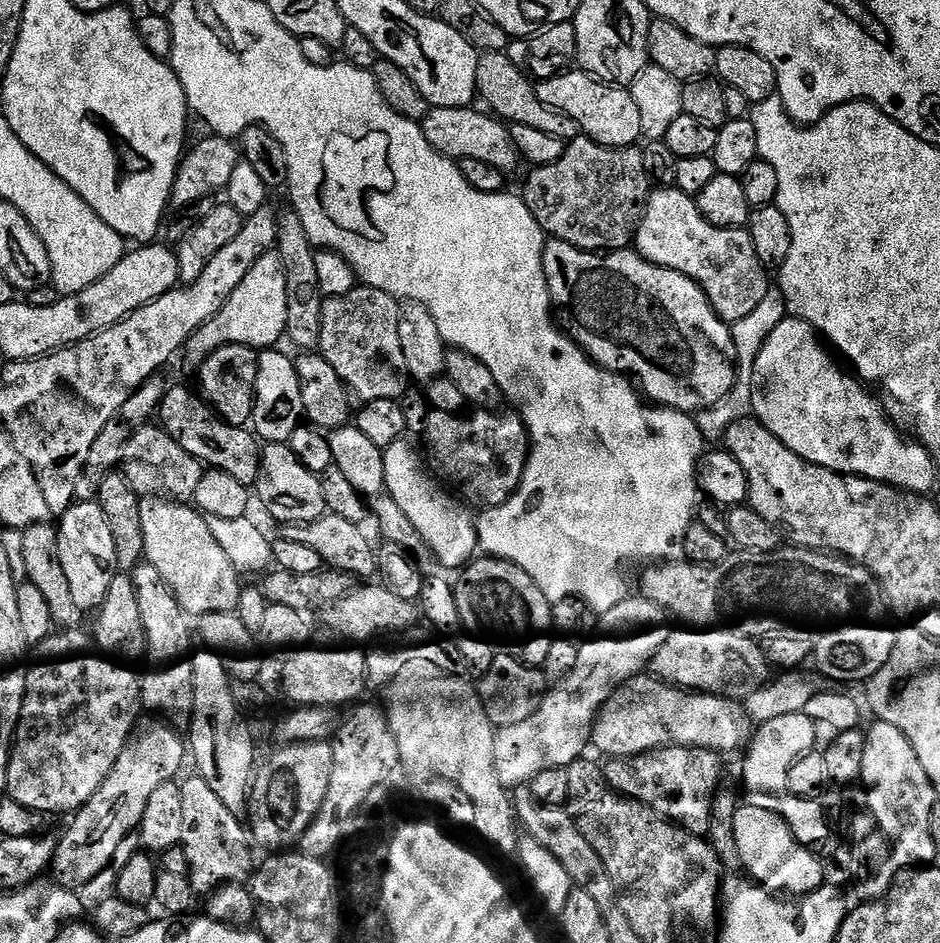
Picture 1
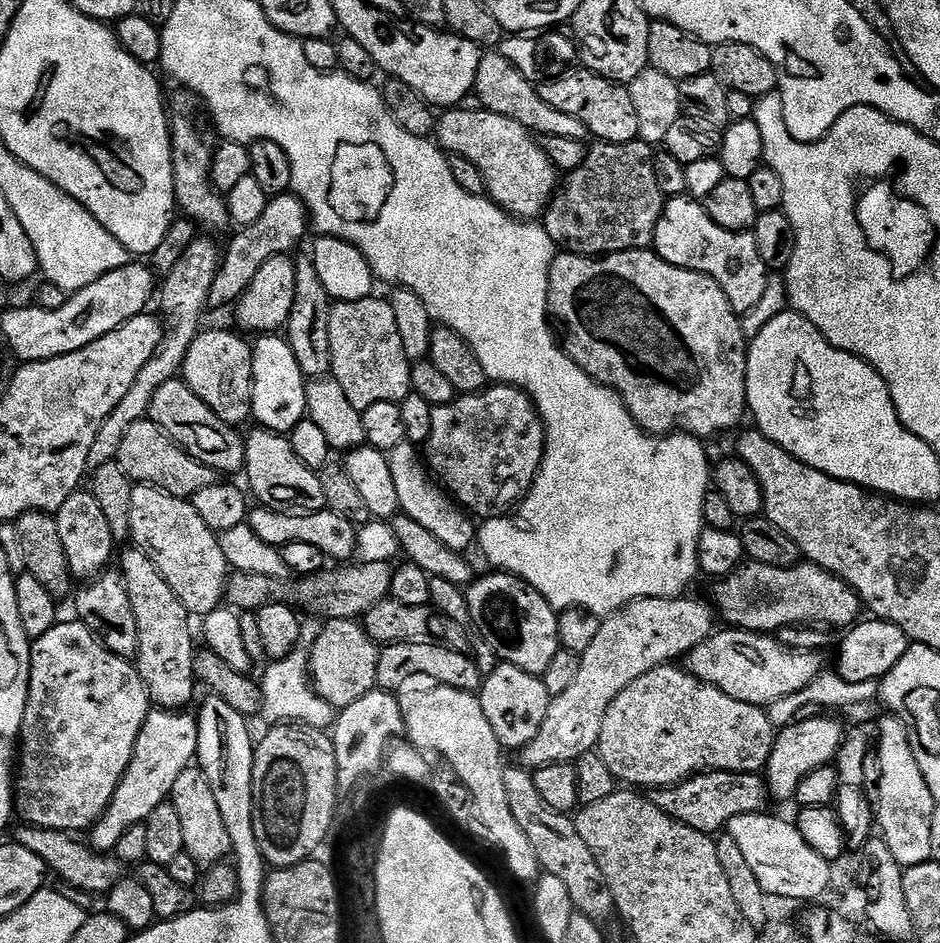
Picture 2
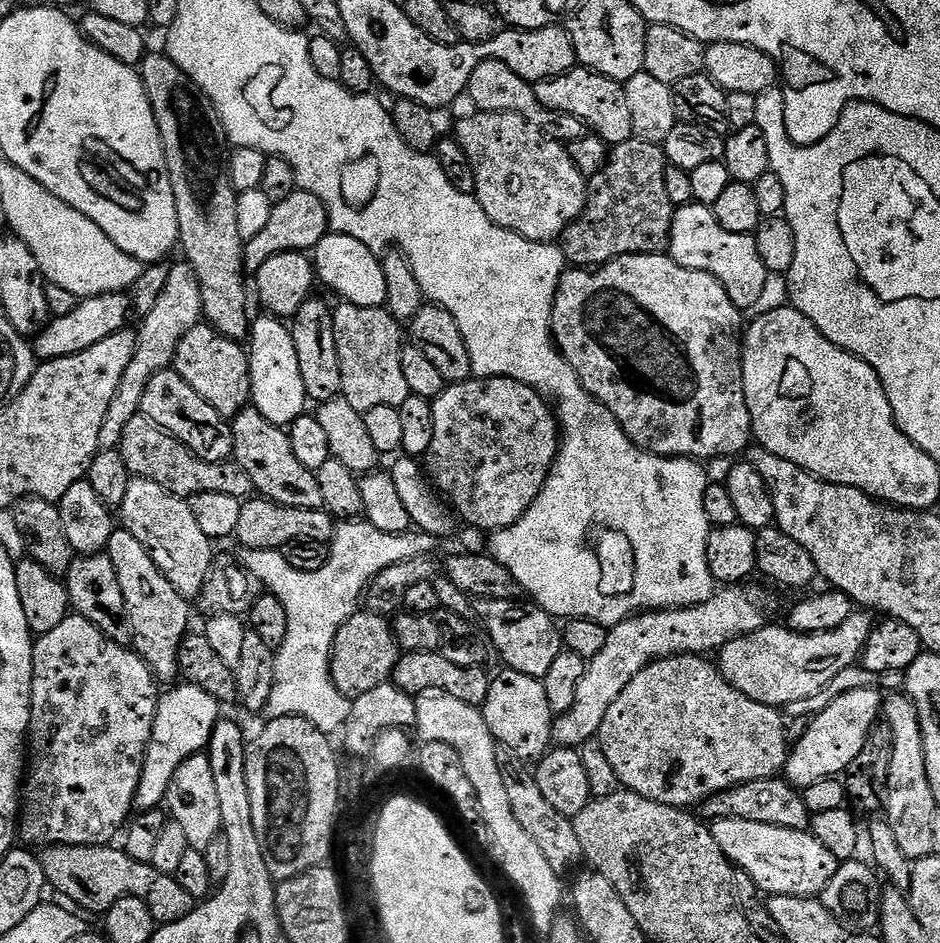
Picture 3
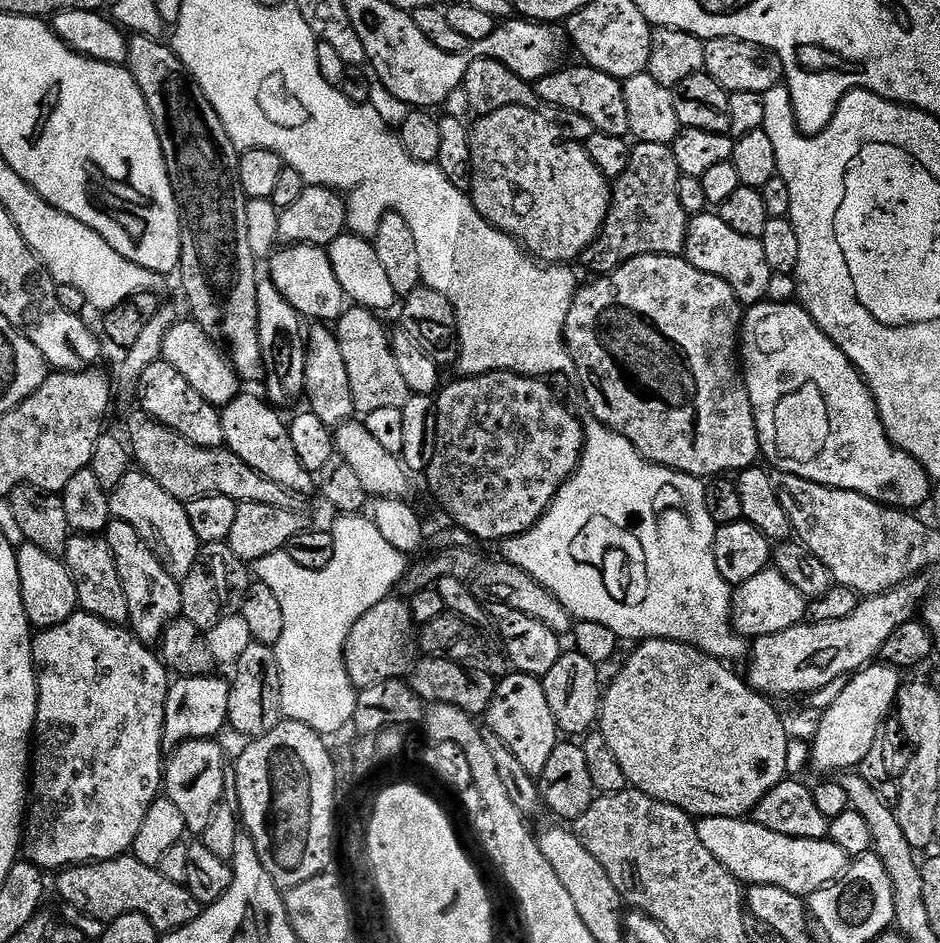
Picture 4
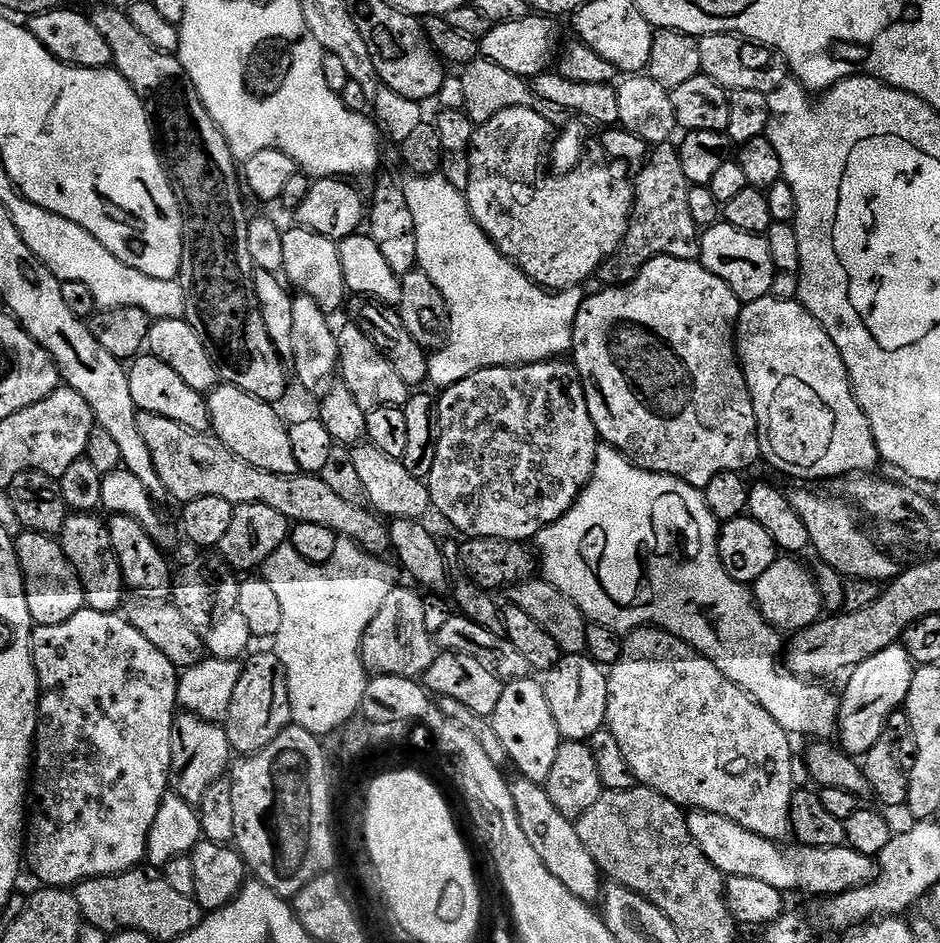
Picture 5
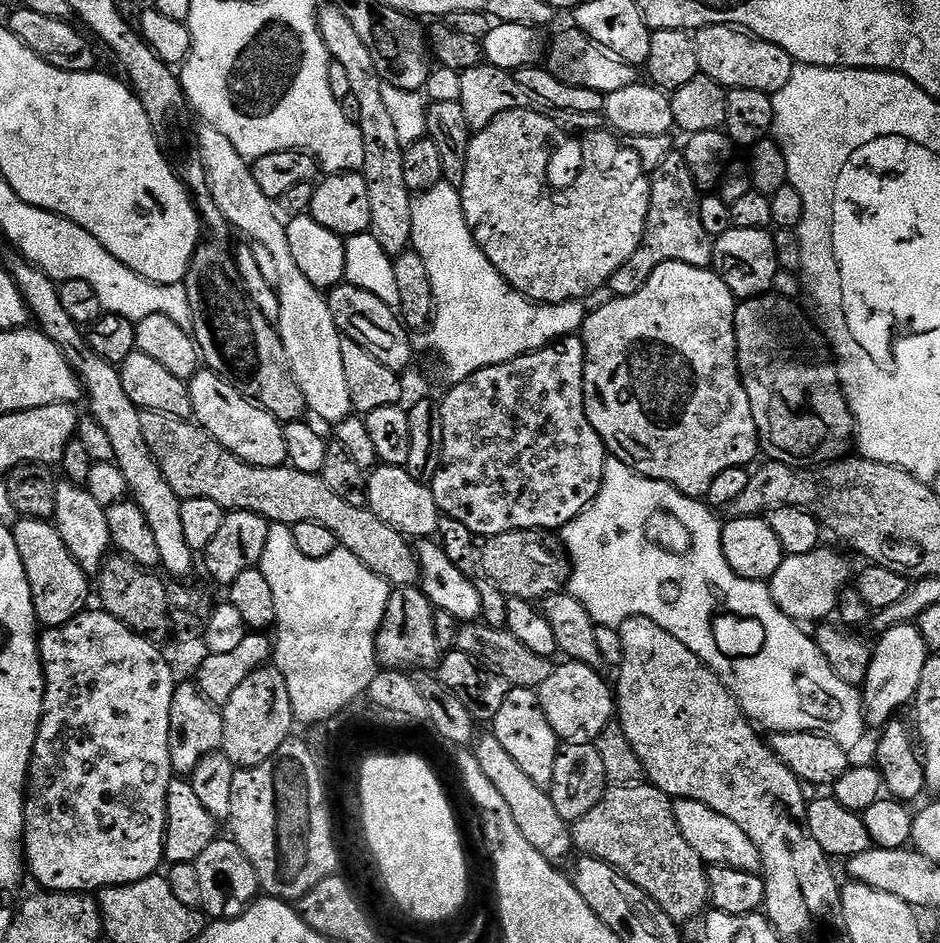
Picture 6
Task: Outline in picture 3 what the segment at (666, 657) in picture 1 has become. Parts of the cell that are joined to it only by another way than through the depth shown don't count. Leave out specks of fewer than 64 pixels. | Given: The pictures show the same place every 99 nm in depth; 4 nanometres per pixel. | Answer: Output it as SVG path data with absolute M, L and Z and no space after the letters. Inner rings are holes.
M856 610L836 629L802 634L792 632L787 626L781 626L781 628L769 626L754 634L734 638L734 642L726 642L726 646L718 653L718 667L726 678L726 682L730 682L734 690L742 690L746 698L754 698L754 702L762 702L771 708L784 710L794 702L802 702L802 698L814 698L818 690L834 682L834 678L838 678L842 670L853 667L863 657L864 647L871 638L874 627L874 620L871 618L873 619L867 611Z

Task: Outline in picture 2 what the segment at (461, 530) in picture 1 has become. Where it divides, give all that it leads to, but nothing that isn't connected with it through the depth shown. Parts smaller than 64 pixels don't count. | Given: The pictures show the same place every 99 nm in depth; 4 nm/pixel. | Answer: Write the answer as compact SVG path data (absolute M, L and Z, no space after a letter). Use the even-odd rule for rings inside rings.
M402 443L394 446L392 452L387 453L390 462L390 474L394 474L394 490L398 490L398 502L400 512L405 516L414 518L414 522L419 522L438 538L446 546L450 546L456 552L467 553L468 547L473 547L478 536L478 528L473 517L461 505L452 499L449 493L430 475L426 467L426 461L421 449L417 445Z

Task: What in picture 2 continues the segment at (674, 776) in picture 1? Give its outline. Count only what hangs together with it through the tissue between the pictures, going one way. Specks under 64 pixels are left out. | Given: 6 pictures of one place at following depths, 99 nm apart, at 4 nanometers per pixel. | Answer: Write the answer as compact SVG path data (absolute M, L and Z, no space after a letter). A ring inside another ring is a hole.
M705 772L691 776L673 788L655 789L650 799L667 816L673 816L686 826L709 834L727 829L729 822L742 814L764 812L767 804L770 804L765 777L755 772Z

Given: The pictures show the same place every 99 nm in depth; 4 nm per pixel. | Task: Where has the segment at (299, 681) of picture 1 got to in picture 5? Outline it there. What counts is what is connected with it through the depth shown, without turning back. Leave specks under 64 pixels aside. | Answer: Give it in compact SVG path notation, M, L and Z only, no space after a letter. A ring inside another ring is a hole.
M415 587L412 588L395 588L390 598L382 602L382 610L374 614L374 622L366 626L366 634L360 643L360 660L369 677L420 678L438 655L434 637L426 630L426 614L422 611L424 596Z

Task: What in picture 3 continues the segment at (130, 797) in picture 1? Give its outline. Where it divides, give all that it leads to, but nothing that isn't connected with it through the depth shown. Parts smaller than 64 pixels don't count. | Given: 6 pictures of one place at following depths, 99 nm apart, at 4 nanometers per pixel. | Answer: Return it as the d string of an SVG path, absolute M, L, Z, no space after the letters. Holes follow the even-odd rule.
M187 682L177 683L169 687L161 695L158 706L156 707L156 717L152 727L152 737L148 743L148 749L144 755L144 773L138 782L136 791L135 807L140 812L149 812L151 808L160 808L167 801L170 782L174 779L174 774L182 762L191 756L199 756L207 749L210 738L214 734L214 726L222 719L222 706L206 690Z

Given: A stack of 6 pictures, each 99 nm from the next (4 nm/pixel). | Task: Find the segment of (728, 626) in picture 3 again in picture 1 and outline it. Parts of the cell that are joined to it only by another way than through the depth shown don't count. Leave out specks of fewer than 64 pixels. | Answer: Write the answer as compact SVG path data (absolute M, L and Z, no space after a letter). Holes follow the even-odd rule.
M629 598L618 602L618 606L614 606L614 610L606 610L599 617L600 633L585 639L579 645L580 653L574 670L561 684L555 685L545 695L536 713L530 718L526 718L526 722L518 722L518 726L506 726L497 731L494 742L494 762L498 770L498 778L504 783L505 788L515 790L521 786L531 785L532 780L538 778L538 774L542 774L542 770L568 768L575 760L581 759L587 753L584 751L589 751L596 716L604 709L606 701L627 680L641 675L667 643L670 632L664 629L664 620L666 621L664 609L643 598Z

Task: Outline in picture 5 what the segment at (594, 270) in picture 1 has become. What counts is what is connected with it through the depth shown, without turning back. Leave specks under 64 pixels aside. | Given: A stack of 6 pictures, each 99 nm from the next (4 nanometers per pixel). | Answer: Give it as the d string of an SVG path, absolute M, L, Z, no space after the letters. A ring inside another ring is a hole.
M659 256L646 262L646 266L628 284L604 286L599 290L601 292L596 292L593 296L585 295L578 310L578 318L574 318L574 330L570 334L570 360L576 365L580 375L586 394L586 406L590 410L597 437L607 447L616 448L624 453L636 467L663 476L673 476L701 490L708 485L710 478L723 472L747 473L747 468L755 460L761 459L760 435L756 429L754 402L746 386L740 357L736 354L736 324L740 320L742 302L736 297L734 290L730 290L730 286L726 286L722 278L714 278L714 274L710 274L710 270L703 268L699 262L669 256Z

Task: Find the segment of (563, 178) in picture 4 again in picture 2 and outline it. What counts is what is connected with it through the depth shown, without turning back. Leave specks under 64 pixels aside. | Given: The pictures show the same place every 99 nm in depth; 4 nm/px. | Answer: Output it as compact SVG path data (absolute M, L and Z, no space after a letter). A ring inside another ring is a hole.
M453 106L439 113L434 140L445 153L461 156L474 162L474 166L482 170L482 178L488 187L487 199L521 222L532 222L543 217L545 208L558 191L558 173L544 152L543 143L529 132L526 126L522 126L522 122L514 122L514 118L494 114L487 108L479 111L465 111Z

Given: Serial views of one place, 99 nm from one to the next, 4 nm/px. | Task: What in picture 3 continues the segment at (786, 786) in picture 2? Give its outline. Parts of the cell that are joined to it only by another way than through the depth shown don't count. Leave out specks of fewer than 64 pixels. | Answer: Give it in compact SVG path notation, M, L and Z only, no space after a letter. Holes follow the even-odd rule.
M875 688L850 690L846 694L834 698L834 702L830 702L830 706L826 706L826 710L811 717L806 732L802 734L799 741L791 745L788 760L784 763L783 779L787 780L793 788L803 790L814 786L814 782L822 782L822 778L843 777L847 773L850 762L854 762L854 758L858 758L858 754L862 754L869 747L868 735L871 734L876 720L878 724L881 712L882 696Z

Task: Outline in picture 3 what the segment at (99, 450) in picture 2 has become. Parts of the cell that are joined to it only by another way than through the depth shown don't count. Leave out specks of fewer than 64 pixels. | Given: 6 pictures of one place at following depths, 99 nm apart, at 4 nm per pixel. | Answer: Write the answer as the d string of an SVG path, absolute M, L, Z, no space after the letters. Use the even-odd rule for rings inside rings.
M179 263L172 264L170 278L166 278L166 288L159 295L154 310L139 321L134 358L130 358L130 366L126 366L126 374L118 384L118 394L114 394L114 402L110 402L110 410L106 410L106 418L102 422L101 449L119 449L122 430L126 430L126 422L141 415L142 398L146 395L146 386L150 383L150 378L173 367L178 344L182 342L182 338L186 338L186 334L190 334L190 330L194 330L196 324L201 323L204 307L198 274L188 263Z

